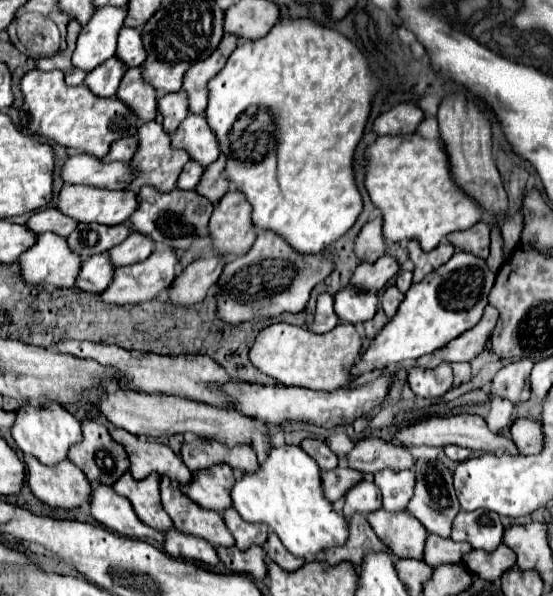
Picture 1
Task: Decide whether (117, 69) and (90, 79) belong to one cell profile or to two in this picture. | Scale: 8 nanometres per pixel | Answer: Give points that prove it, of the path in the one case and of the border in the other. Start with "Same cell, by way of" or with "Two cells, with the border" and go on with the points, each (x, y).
Same cell, by way of (108, 90), (102, 92)

